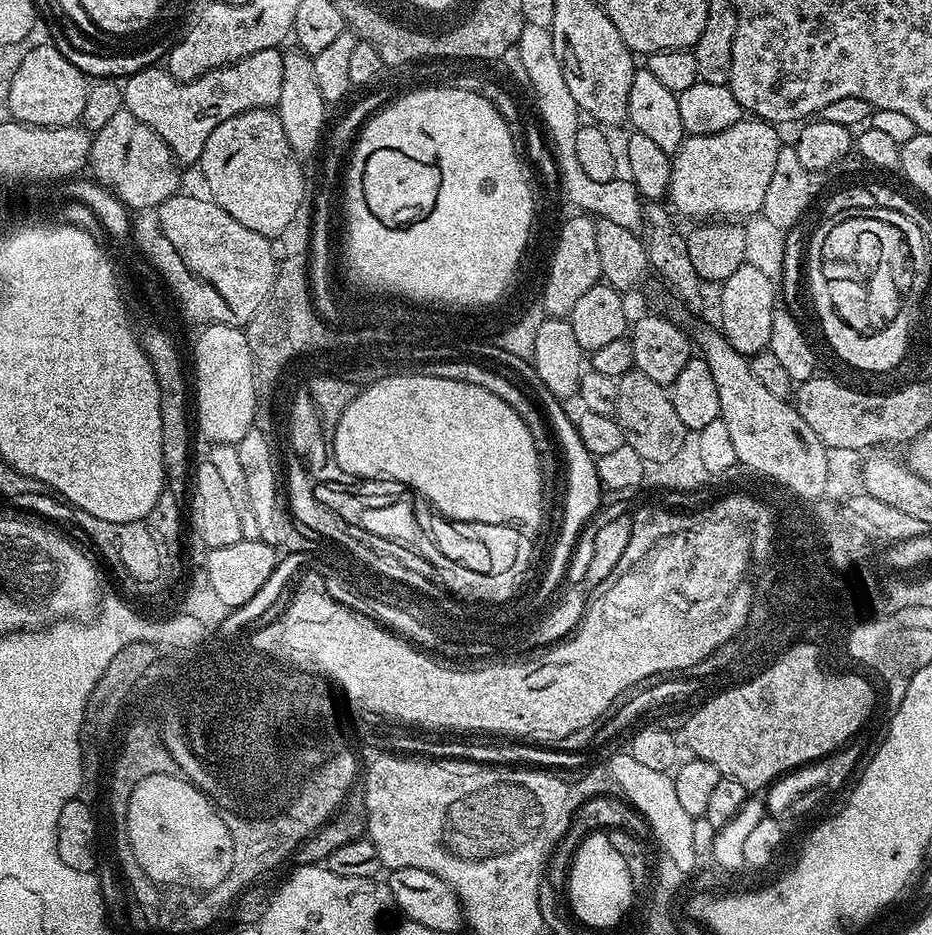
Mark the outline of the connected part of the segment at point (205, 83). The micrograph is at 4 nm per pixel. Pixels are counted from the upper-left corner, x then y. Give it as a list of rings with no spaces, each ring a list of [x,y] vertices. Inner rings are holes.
[[[280,48],[258,50],[258,54],[250,54],[238,62],[224,65],[223,68],[215,68],[193,80],[175,80],[168,73],[167,67],[153,66],[144,68],[123,81],[123,109],[160,135],[162,142],[169,147],[173,157],[181,165],[182,163],[195,165],[202,154],[202,146],[206,146],[206,138],[214,134],[214,126],[226,122],[226,118],[234,118],[255,108],[275,109],[278,98],[282,94],[283,81],[284,52]]]

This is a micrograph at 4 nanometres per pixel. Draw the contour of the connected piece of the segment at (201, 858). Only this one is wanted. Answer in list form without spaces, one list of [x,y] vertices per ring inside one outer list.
[[[176,774],[142,778],[130,794],[127,825],[134,858],[154,882],[207,890],[226,878],[231,836],[218,818],[213,801],[195,783],[187,784]]]

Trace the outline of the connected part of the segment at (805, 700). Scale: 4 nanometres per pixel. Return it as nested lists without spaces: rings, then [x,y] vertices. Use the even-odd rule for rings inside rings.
[[[798,642],[796,651],[784,656],[783,661],[755,683],[748,678],[710,697],[684,724],[683,743],[686,748],[688,743],[691,755],[710,762],[721,776],[734,778],[734,782],[742,782],[742,786],[749,790],[764,790],[792,769],[820,760],[848,744],[867,722],[872,704],[877,703],[878,697],[869,693],[867,684],[820,677],[813,653],[815,645]]]

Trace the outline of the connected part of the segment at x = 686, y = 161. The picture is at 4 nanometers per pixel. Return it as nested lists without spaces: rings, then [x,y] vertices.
[[[742,118],[738,122],[734,122],[734,126],[730,126],[721,132],[707,132],[701,136],[685,135],[680,149],[672,156],[672,173],[670,174],[670,186],[668,187],[667,199],[672,200],[671,207],[681,212],[684,216],[693,216],[693,221],[708,222],[713,218],[744,218],[740,216],[752,216],[761,211],[764,207],[764,199],[766,198],[766,186],[770,186],[770,178],[774,175],[774,165],[778,163],[778,150],[782,146],[782,140],[775,127],[769,124],[767,120],[758,120],[755,118]]]

